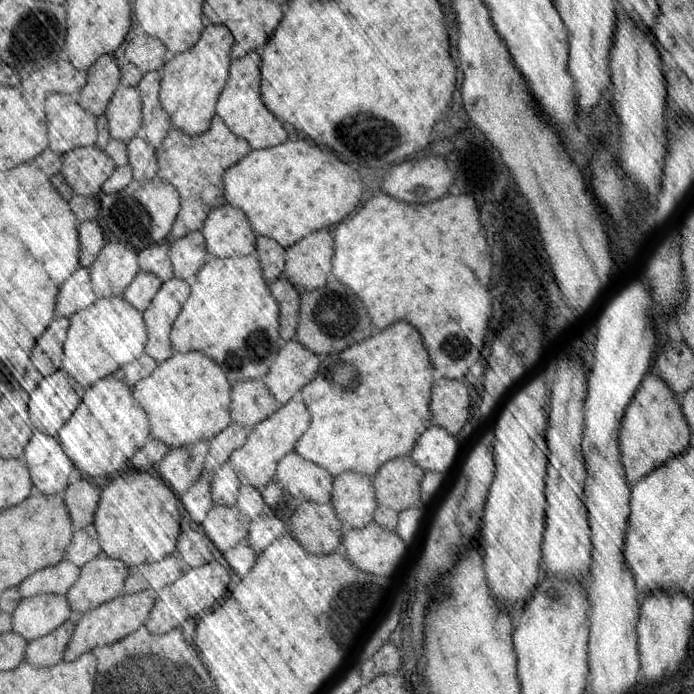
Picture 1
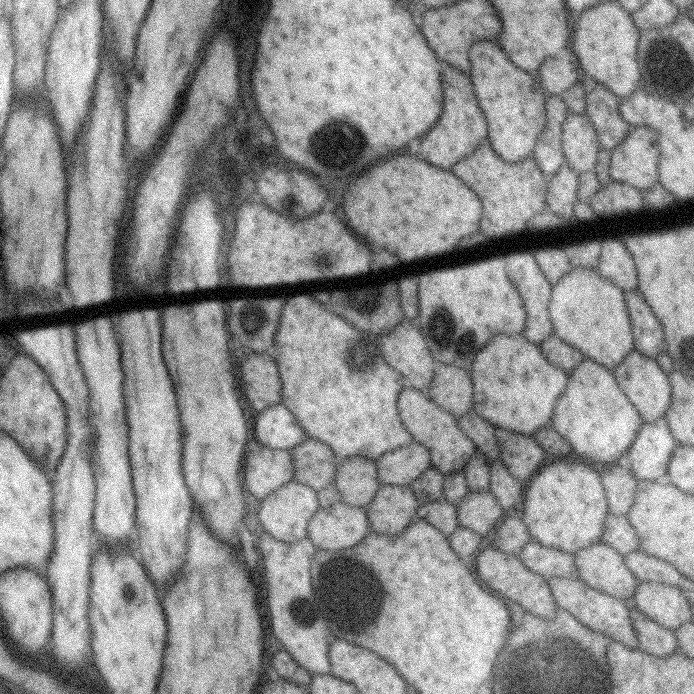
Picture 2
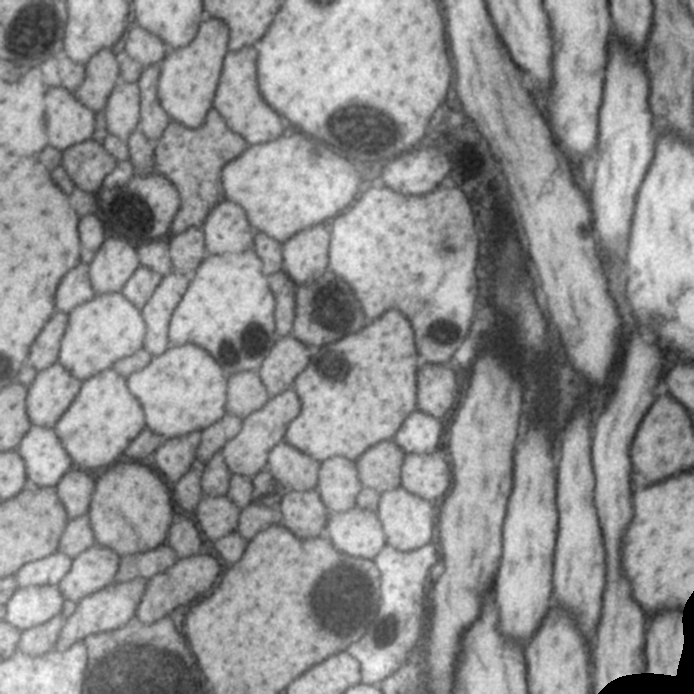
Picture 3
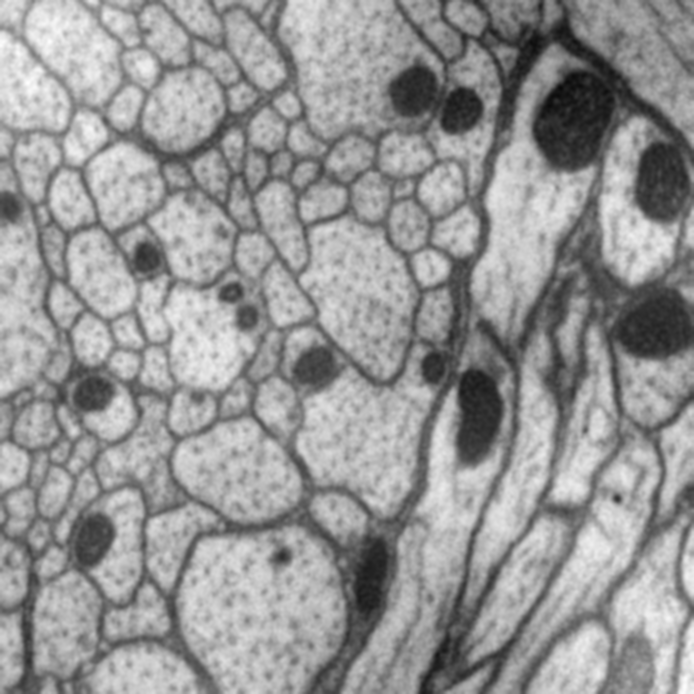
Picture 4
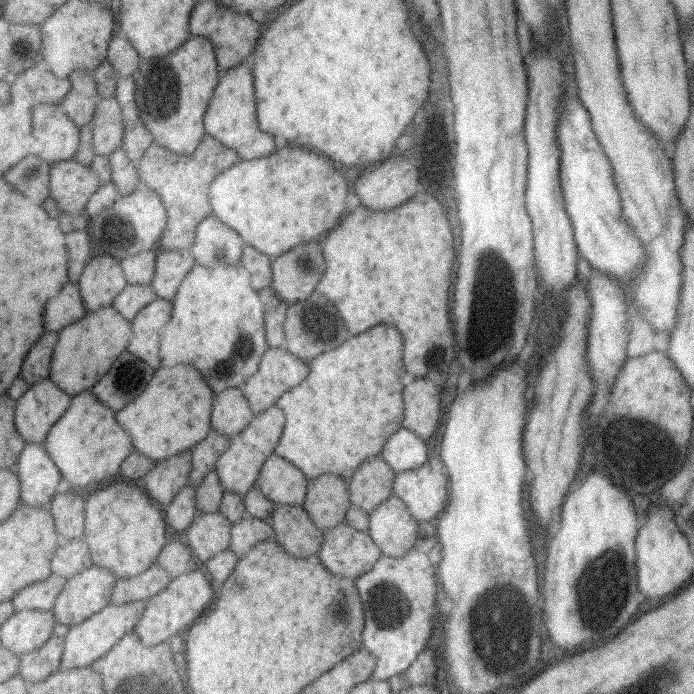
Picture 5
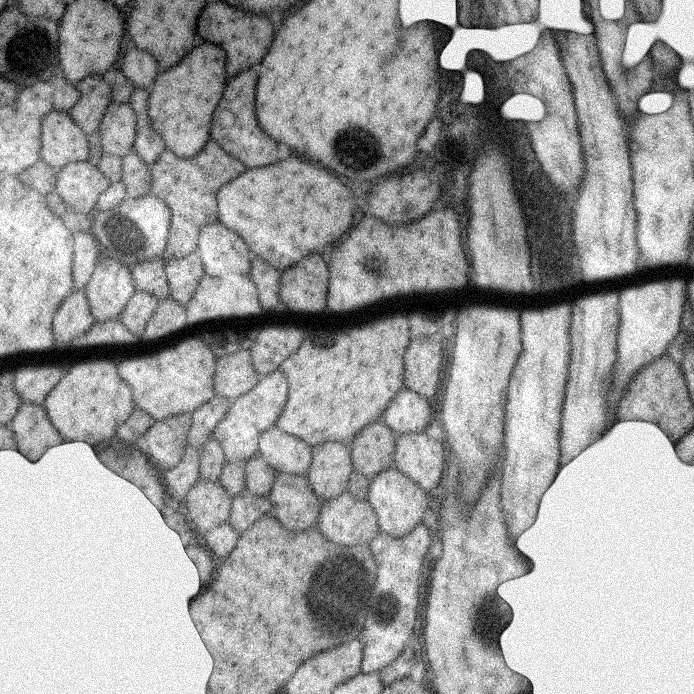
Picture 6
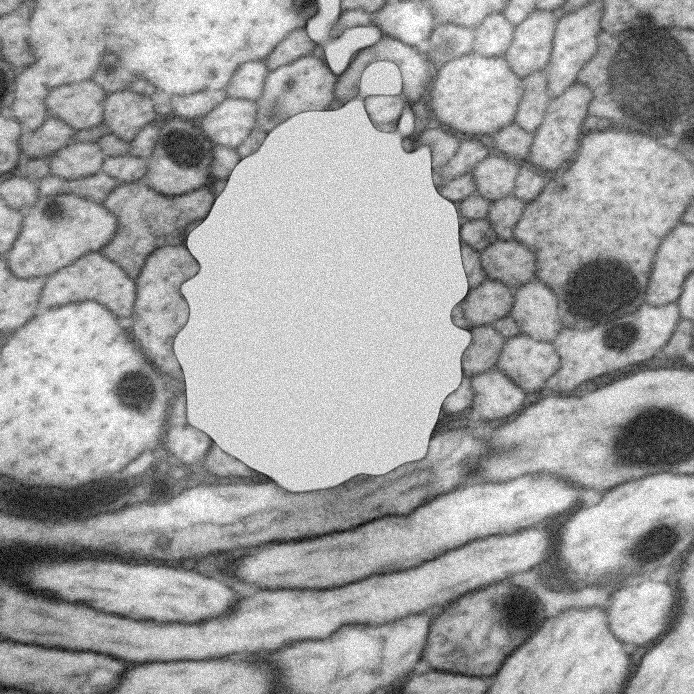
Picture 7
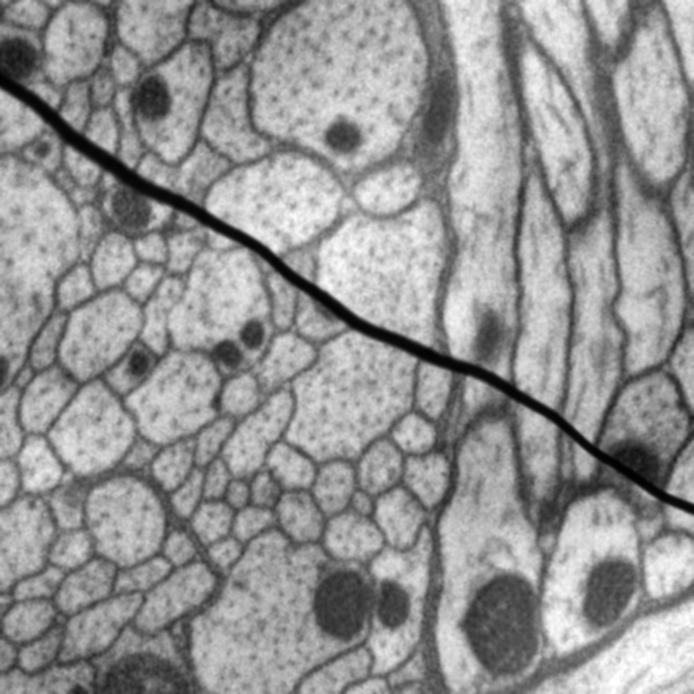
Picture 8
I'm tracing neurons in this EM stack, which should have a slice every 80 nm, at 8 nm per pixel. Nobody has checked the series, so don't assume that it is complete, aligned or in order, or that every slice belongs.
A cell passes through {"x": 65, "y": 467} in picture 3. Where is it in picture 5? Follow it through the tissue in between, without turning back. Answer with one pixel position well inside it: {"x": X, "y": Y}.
{"x": 38, "y": 479}

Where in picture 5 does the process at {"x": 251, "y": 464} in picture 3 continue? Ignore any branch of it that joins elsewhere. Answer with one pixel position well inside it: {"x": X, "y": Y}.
{"x": 238, "y": 467}

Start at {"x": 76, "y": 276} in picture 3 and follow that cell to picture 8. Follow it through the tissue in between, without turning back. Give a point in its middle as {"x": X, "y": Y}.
{"x": 76, "y": 287}

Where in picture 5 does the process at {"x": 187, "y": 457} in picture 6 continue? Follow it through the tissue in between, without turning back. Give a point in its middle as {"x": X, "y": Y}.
{"x": 180, "y": 512}

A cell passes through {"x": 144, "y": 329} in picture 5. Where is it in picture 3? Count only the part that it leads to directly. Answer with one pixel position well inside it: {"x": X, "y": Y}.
{"x": 157, "y": 313}

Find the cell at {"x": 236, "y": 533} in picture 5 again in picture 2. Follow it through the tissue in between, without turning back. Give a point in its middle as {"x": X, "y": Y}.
{"x": 439, "y": 513}

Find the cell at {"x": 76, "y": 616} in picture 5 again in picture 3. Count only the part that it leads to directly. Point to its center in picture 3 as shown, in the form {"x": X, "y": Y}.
{"x": 96, "y": 568}

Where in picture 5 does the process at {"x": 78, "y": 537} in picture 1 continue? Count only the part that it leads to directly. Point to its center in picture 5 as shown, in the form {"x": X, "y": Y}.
{"x": 71, "y": 557}

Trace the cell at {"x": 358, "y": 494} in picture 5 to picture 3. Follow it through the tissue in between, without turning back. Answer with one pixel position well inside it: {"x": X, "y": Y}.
{"x": 379, "y": 468}

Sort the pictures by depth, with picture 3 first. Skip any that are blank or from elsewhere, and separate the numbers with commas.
3, 1, 2, 6, 7, 8, 4, 5

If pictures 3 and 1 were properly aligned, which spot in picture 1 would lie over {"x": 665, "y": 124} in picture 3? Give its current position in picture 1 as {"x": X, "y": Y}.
{"x": 684, "y": 139}

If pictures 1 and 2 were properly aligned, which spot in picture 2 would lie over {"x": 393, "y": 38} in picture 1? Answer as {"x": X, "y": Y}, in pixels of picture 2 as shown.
{"x": 307, "y": 41}

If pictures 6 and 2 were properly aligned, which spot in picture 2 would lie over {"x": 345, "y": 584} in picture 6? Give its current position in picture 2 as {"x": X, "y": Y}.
{"x": 344, "y": 586}

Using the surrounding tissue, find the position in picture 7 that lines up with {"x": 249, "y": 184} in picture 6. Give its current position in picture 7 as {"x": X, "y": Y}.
{"x": 149, "y": 282}

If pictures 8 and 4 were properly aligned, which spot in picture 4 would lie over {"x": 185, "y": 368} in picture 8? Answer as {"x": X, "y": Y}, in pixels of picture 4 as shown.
{"x": 194, "y": 269}

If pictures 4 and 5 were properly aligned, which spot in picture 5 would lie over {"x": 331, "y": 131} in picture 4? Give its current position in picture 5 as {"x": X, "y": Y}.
{"x": 270, "y": 549}

